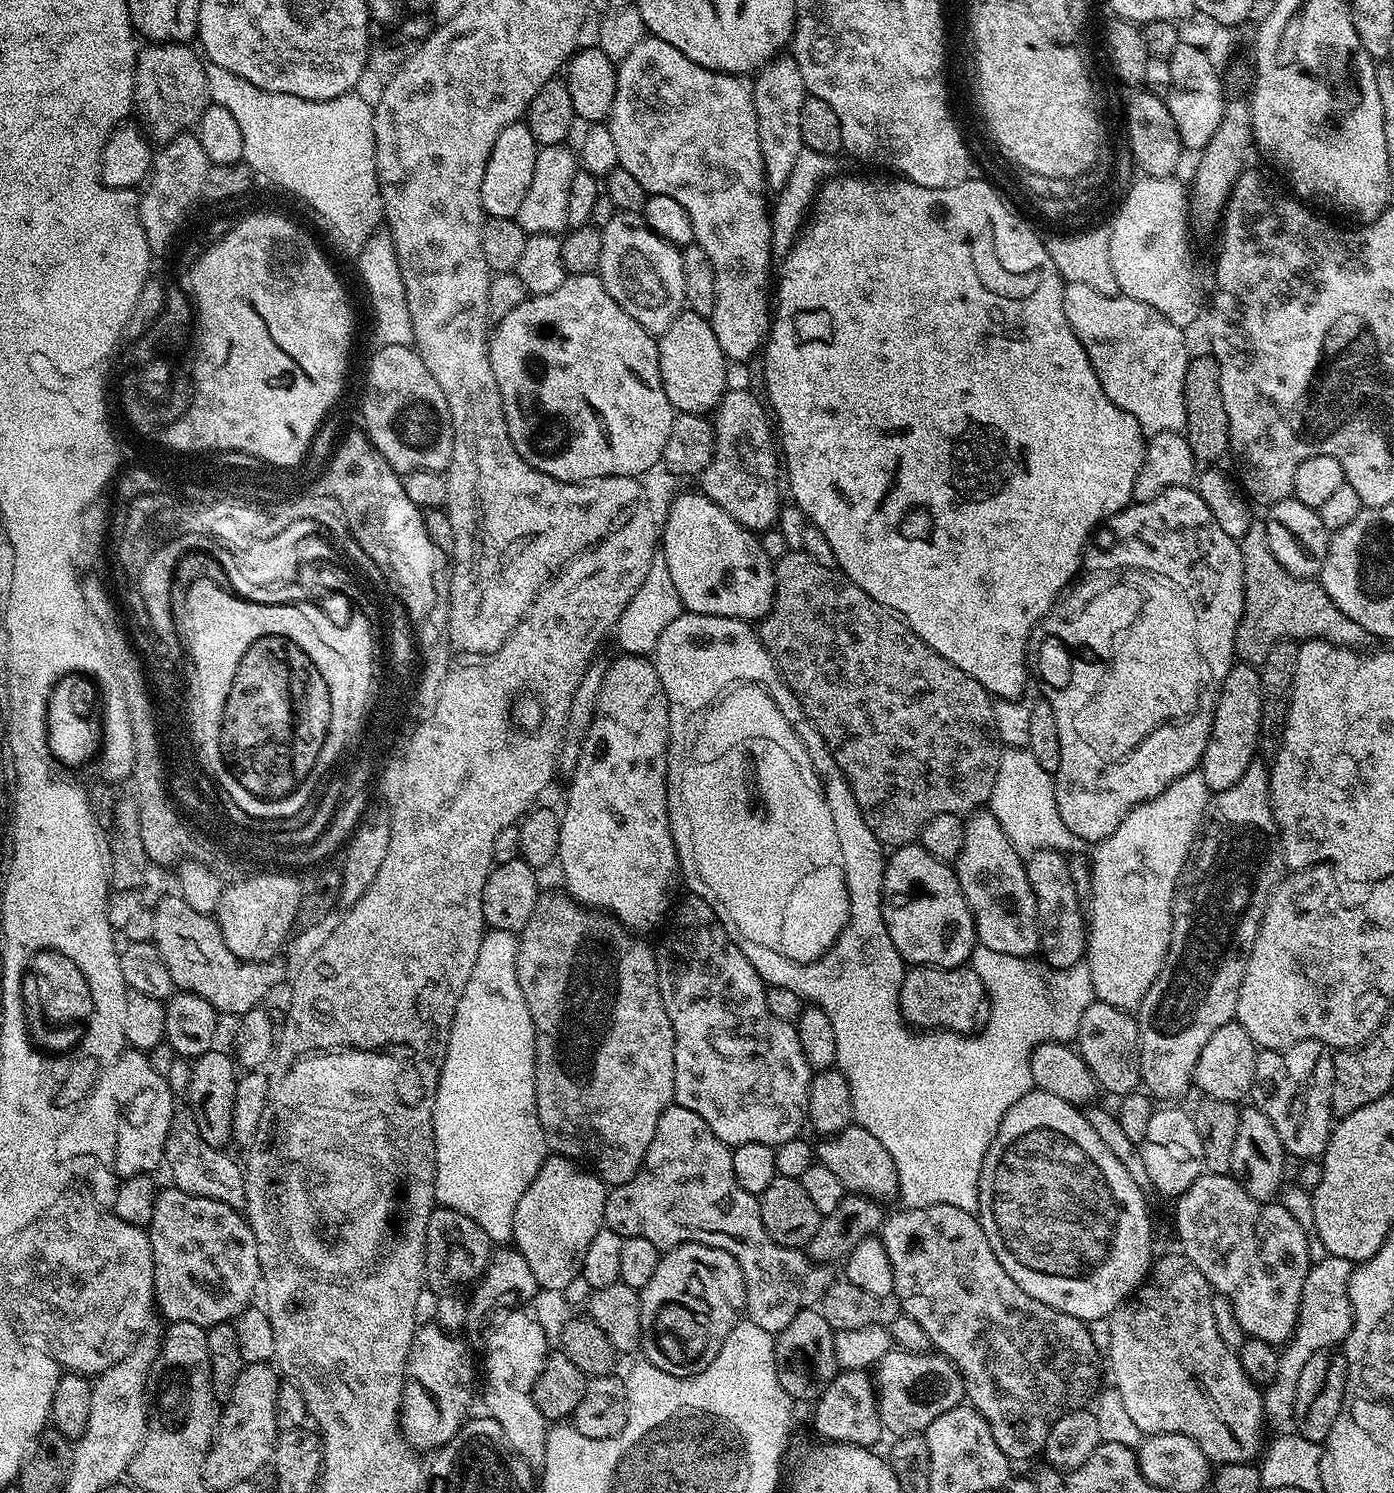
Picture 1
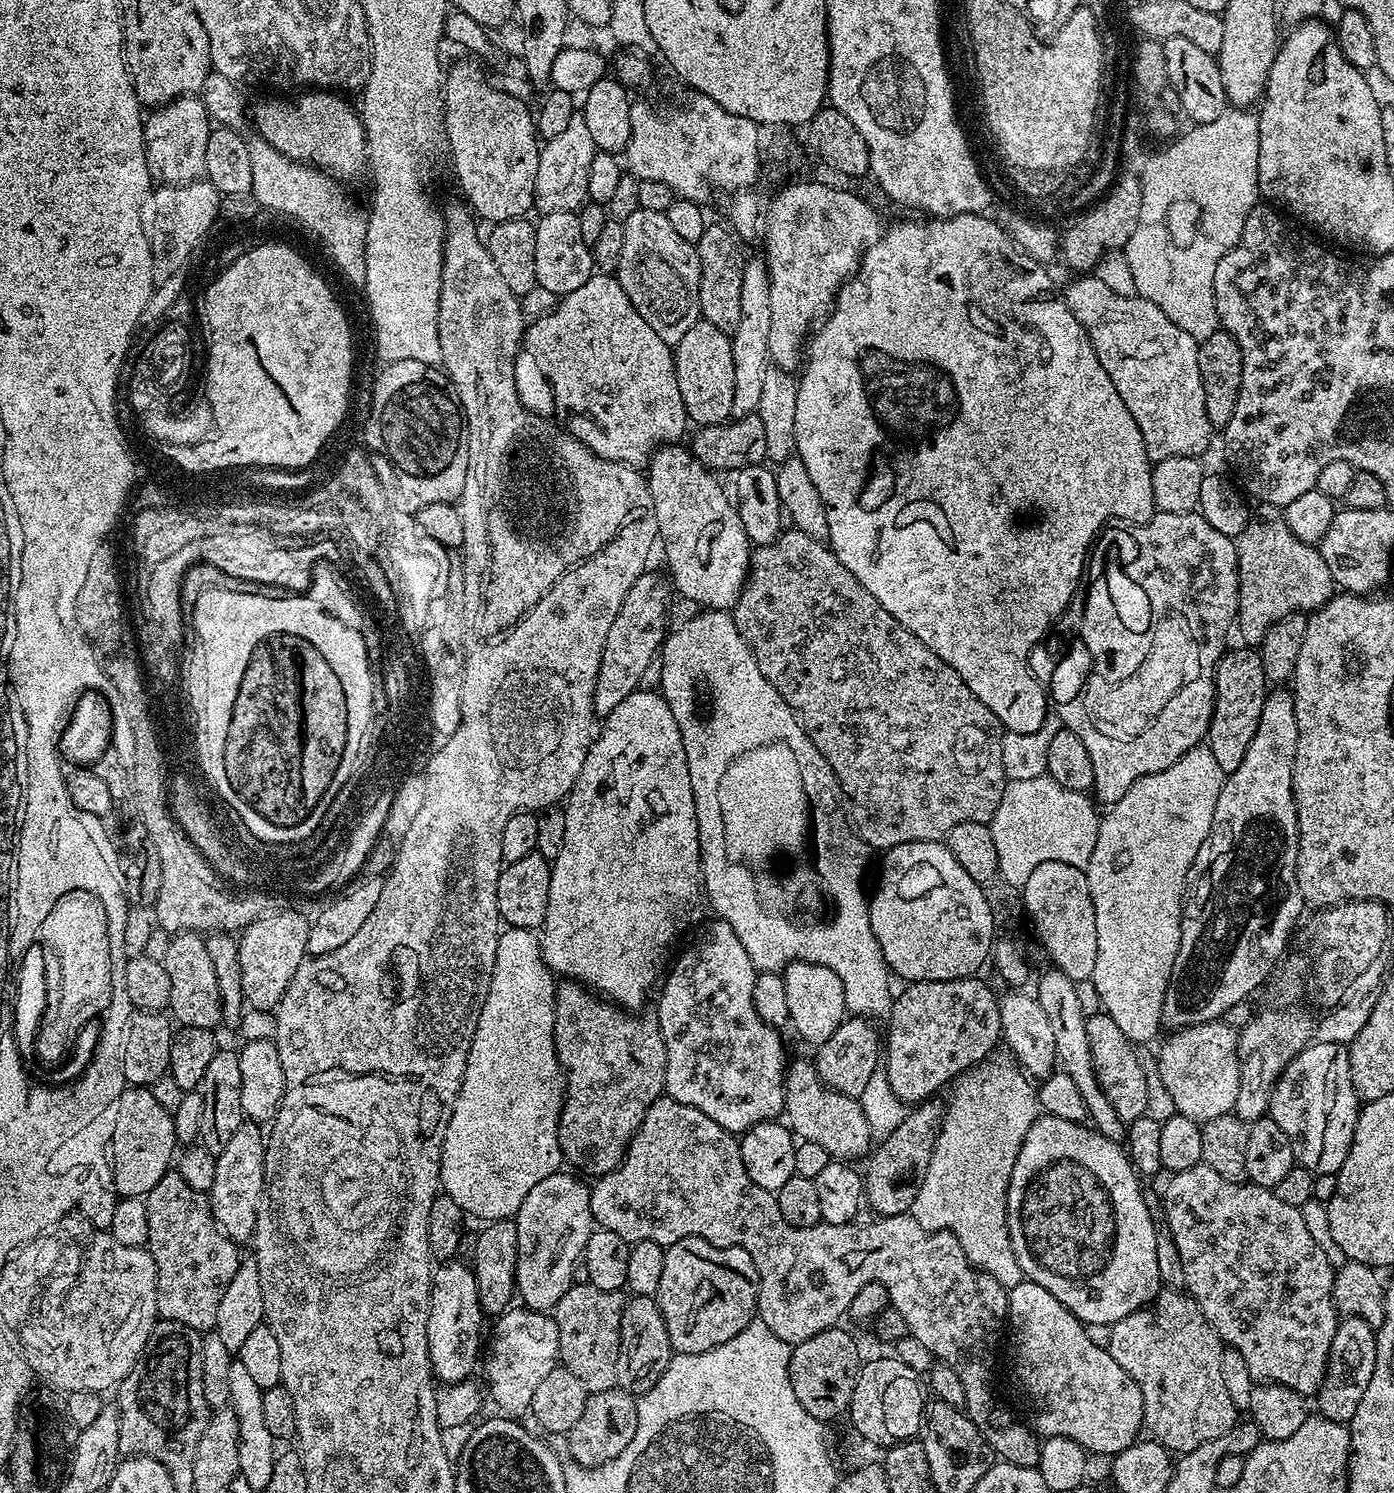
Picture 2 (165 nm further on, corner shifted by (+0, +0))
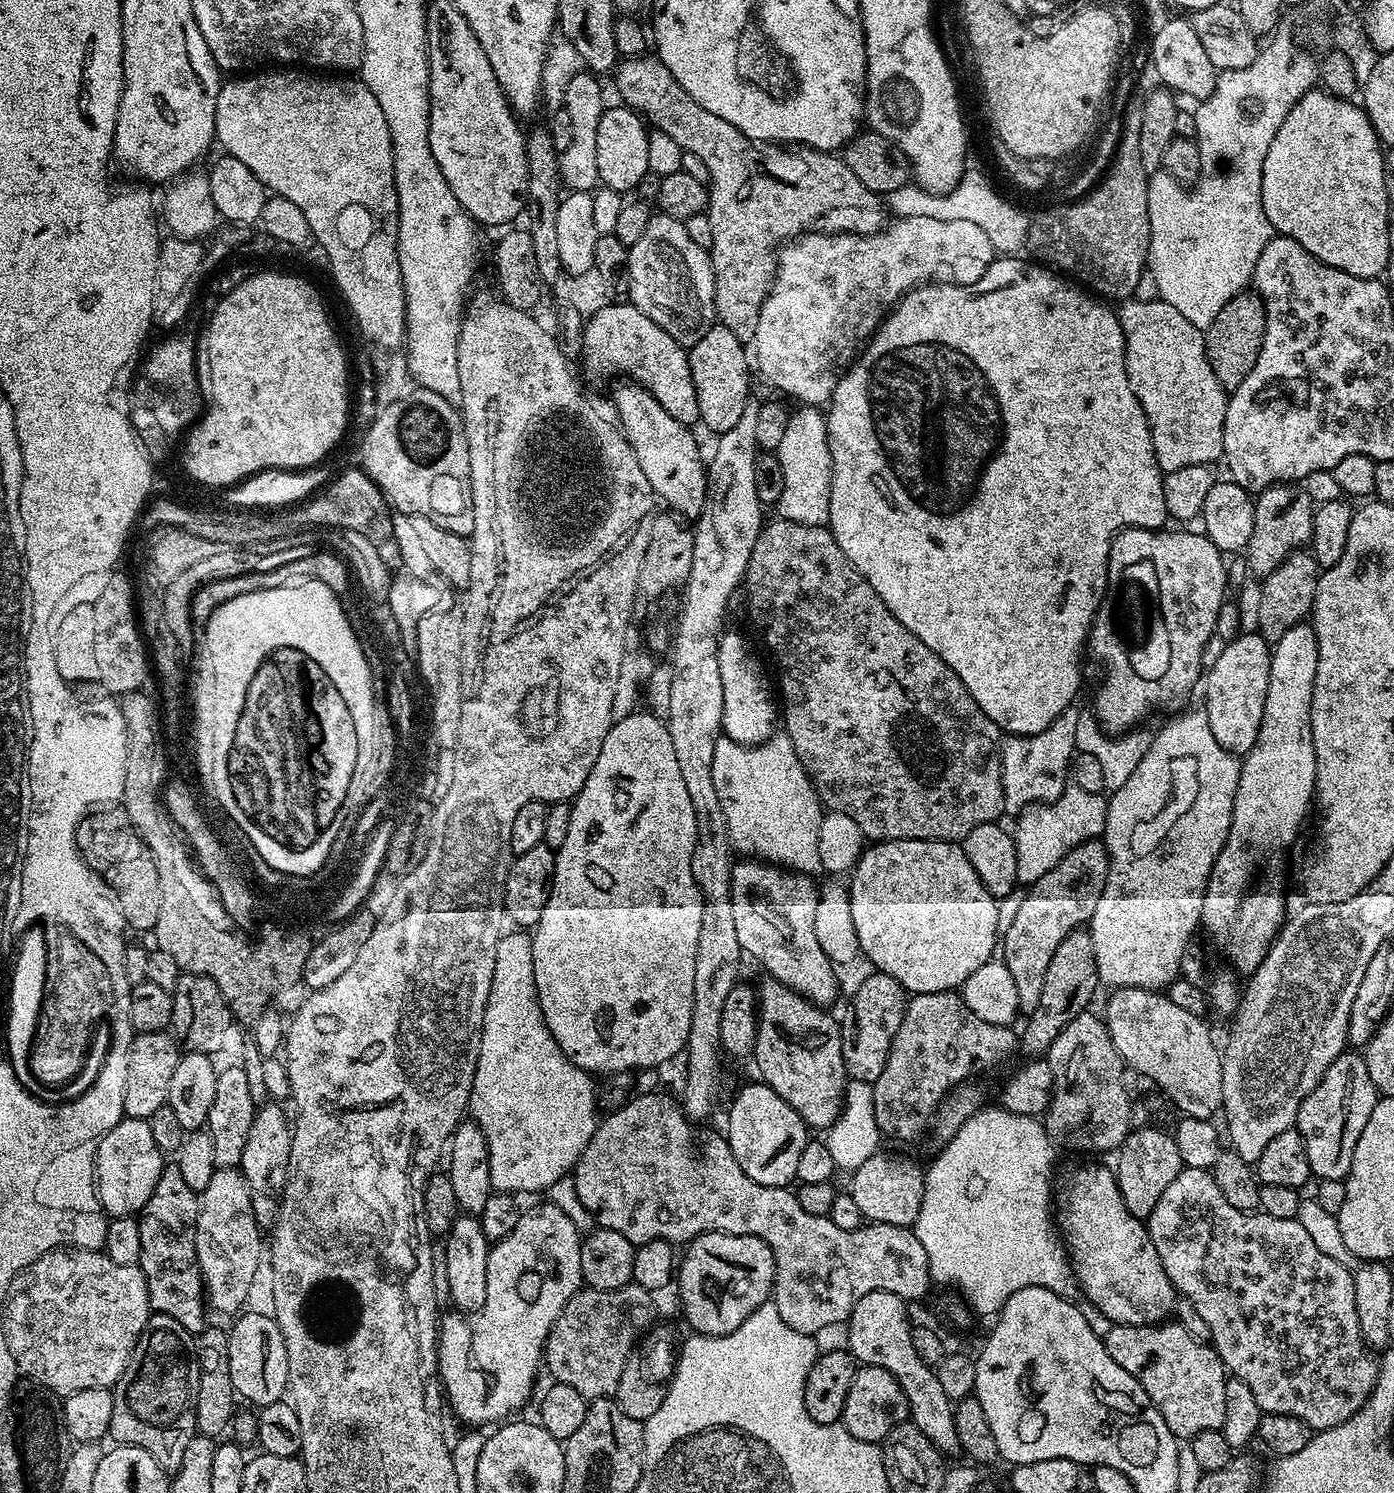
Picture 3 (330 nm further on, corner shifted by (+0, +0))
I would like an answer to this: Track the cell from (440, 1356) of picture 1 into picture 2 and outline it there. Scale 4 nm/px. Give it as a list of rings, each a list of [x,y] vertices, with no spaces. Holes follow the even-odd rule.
[[[453,1258],[441,1263],[432,1274],[432,1297],[428,1307],[426,1338],[432,1363],[432,1374],[437,1381],[457,1384],[467,1381],[482,1356],[480,1327],[486,1321],[486,1313],[480,1307],[478,1282],[475,1271],[463,1259]]]

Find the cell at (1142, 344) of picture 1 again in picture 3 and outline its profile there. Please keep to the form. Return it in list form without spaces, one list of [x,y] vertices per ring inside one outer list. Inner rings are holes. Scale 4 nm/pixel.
[[[1129,298],[1119,305],[1124,331],[1126,374],[1134,398],[1148,419],[1154,454],[1161,472],[1182,470],[1182,466],[1211,465],[1224,455],[1224,423],[1229,393],[1214,378],[1206,358],[1204,332],[1182,318],[1166,301]]]

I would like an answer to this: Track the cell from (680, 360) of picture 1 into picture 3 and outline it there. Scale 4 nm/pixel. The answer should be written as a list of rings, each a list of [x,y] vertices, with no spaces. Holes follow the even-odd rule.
[[[717,322],[710,330],[706,330],[706,334],[702,334],[702,338],[698,338],[698,342],[694,342],[692,347],[687,349],[690,378],[694,378],[694,394],[698,394],[699,423],[705,424],[710,431],[714,432],[713,434],[721,434],[733,429],[750,401],[750,395],[748,395],[750,356],[749,353],[748,356],[744,353],[744,348],[745,345],[741,340],[734,338],[734,334],[730,334],[730,330],[726,330],[726,326]]]

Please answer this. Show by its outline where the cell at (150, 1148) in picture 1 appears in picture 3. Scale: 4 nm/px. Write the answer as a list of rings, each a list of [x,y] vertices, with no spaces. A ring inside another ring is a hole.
[[[131,1118],[120,1120],[118,1126],[95,1141],[94,1148],[97,1148],[94,1155],[96,1195],[105,1213],[112,1218],[136,1216],[146,1202],[150,1202],[150,1194],[154,1194],[154,1186],[158,1186],[158,1178],[166,1163],[165,1153],[160,1151],[158,1142],[154,1142],[148,1121]]]

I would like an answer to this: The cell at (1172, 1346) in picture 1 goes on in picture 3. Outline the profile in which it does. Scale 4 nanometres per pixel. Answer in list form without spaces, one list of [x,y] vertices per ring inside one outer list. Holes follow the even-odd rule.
[[[1161,1322],[1155,1326],[1151,1324],[1113,1324],[1112,1329],[1103,1337],[1106,1350],[1122,1370],[1126,1370],[1139,1382],[1142,1390],[1154,1402],[1158,1414],[1170,1426],[1170,1430],[1181,1441],[1191,1441],[1192,1437],[1202,1434],[1206,1430],[1220,1430],[1223,1426],[1226,1395],[1226,1369],[1211,1343],[1196,1340],[1194,1334],[1179,1324],[1179,1322]]]

